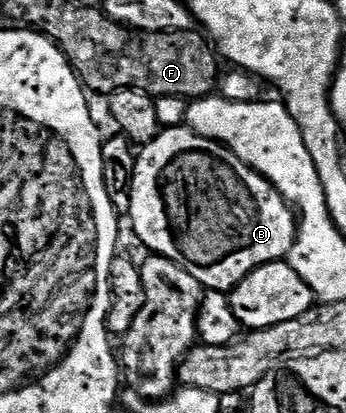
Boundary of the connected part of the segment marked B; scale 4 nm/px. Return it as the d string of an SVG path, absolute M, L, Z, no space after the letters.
M184 124L162 129L155 140L140 147L127 218L133 221L138 240L149 252L157 256L173 256L178 250L191 276L195 276L206 291L217 290L213 292L232 291L255 268L288 259L293 243L297 241L299 225L294 207L264 175L239 160L239 156L227 146L199 136Z

